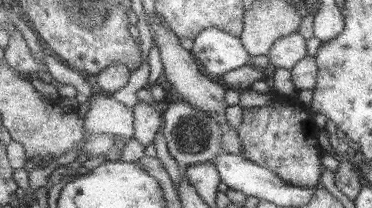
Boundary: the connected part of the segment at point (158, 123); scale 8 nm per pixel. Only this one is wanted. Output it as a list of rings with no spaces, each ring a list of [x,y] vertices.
[[[138,102],[134,106],[135,112],[135,139],[145,148],[154,143],[157,134],[164,128],[164,110],[155,109],[151,103]]]

